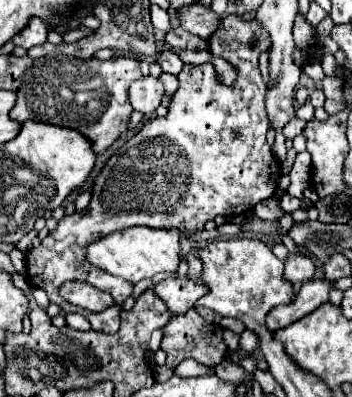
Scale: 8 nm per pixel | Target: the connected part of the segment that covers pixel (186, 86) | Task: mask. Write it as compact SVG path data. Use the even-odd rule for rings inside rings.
M225 16L221 20L219 30L209 38L209 52L215 56L221 56L237 70L237 80L231 86L225 86L219 82L217 72L209 64L201 66L185 66L179 72L179 88L173 94L169 102L169 112L163 118L153 118L143 124L143 128L133 134L103 166L101 174L95 178L93 184L93 196L89 202L89 212L75 212L71 216L65 216L59 220L59 226L49 232L49 236L37 246L31 248L25 256L27 274L31 278L31 284L35 288L41 288L47 292L49 300L55 302L63 312L79 312L83 314L93 330L113 334L119 330L119 312L125 298L131 296L133 286L125 282L123 278L113 278L111 274L105 274L103 270L97 270L95 266L89 266L85 262L85 248L87 244L99 240L101 236L107 236L115 230L123 230L129 226L149 226L149 228L177 228L187 230L189 234L203 230L207 220L213 220L215 216L239 216L247 214L255 208L255 204L271 198L277 190L277 180L281 176L281 164L277 162L275 154L271 152L269 144L265 142L265 134L269 130L269 120L265 112L265 82L259 72L259 54L269 50L269 34L257 26L255 20L241 22L239 16ZM67 280L81 280L89 282L97 288L107 290L115 304L105 308L103 312L89 312L85 308L73 306L69 302L63 302L59 296L59 286Z

